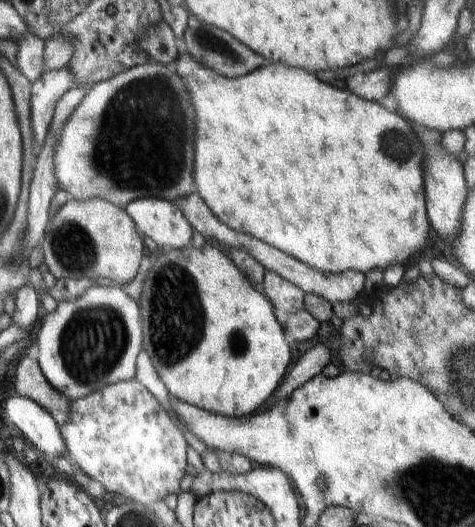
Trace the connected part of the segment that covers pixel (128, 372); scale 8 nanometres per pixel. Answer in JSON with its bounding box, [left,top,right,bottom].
[35,282,143,401]

